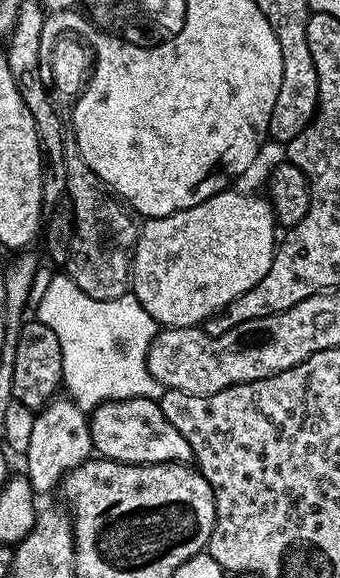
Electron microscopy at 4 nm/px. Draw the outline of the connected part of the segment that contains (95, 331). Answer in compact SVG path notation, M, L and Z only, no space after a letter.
M68 275L61 276L52 278L43 287L42 294L41 289L37 294L36 319L44 323L44 327L49 327L56 334L56 339L60 339L62 383L67 390L70 388L68 390L70 400L87 411L93 411L97 405L103 405L106 401L133 397L158 401L164 392L164 387L156 379L152 379L146 362L148 347L160 328L158 322L152 319L152 315L148 315L148 311L144 311L142 304L134 298L133 292L127 291L123 297L116 299L97 301L84 295L84 291L80 291L80 287L76 287L76 283L72 283Z

